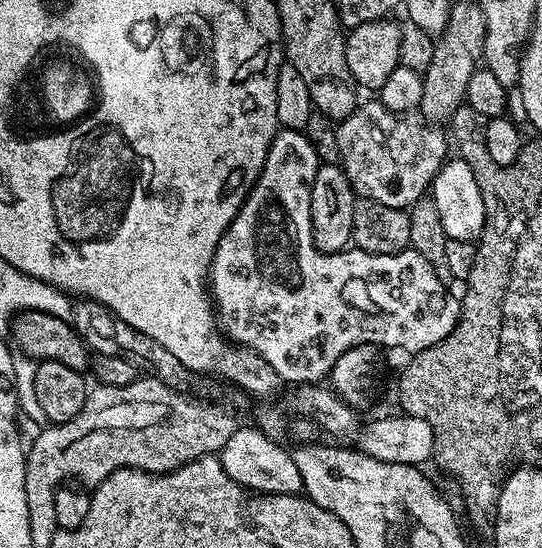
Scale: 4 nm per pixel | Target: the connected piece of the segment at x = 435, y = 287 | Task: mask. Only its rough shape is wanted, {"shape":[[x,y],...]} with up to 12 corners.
{"shape":[[281,129],[216,246],[221,331],[285,383],[441,342],[417,250],[324,254],[322,159]]}

